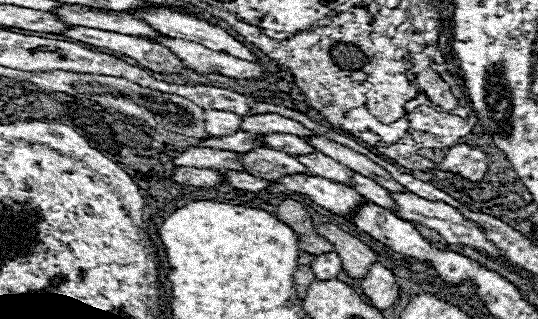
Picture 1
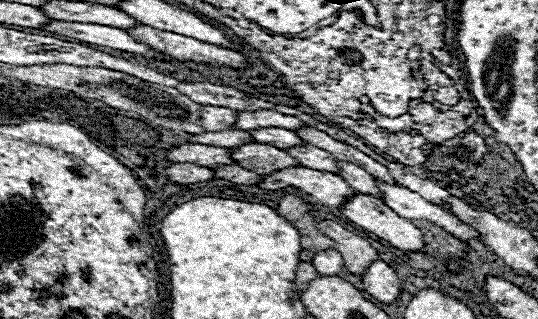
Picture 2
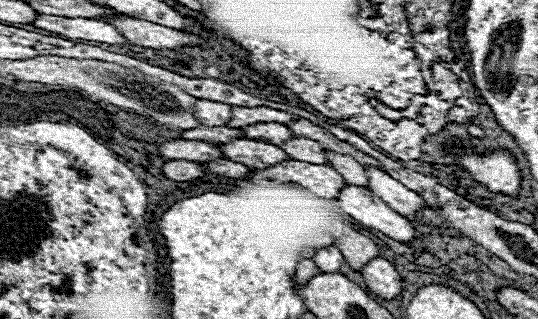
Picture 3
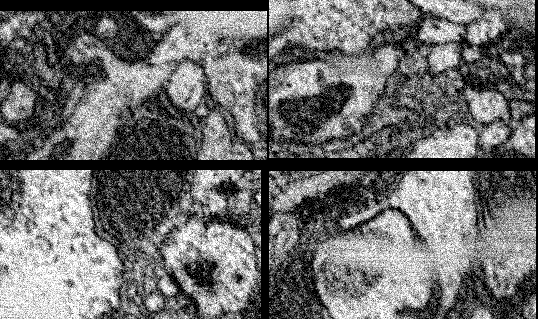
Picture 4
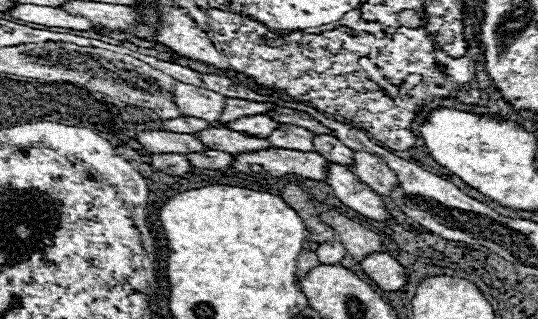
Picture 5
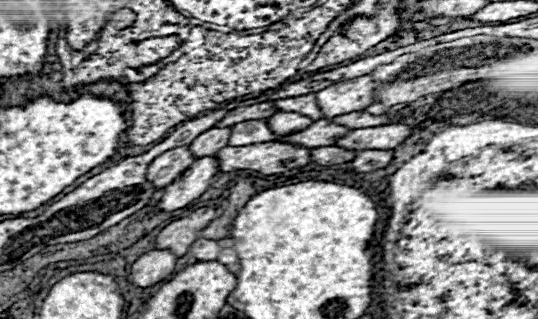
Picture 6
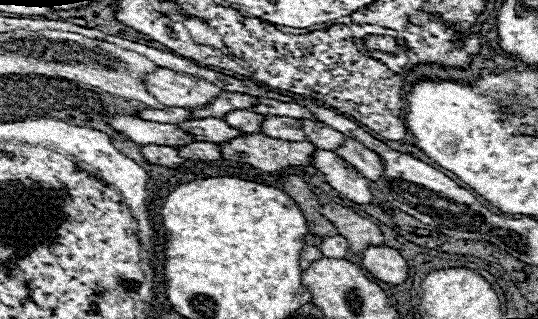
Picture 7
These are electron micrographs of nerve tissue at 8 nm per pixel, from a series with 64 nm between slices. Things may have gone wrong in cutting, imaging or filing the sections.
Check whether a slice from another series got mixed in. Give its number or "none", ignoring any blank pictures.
4

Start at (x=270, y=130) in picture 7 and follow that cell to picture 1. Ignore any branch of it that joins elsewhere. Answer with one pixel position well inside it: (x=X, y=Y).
(x=319, y=165)

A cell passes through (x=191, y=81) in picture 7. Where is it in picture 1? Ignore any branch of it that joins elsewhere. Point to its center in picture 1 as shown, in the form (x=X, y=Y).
(x=218, y=123)

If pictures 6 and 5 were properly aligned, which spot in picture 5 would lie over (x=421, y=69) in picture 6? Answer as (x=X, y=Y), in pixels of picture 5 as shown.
(x=116, y=69)

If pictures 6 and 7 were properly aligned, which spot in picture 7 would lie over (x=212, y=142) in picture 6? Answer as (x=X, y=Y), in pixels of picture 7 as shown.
(x=325, y=142)

